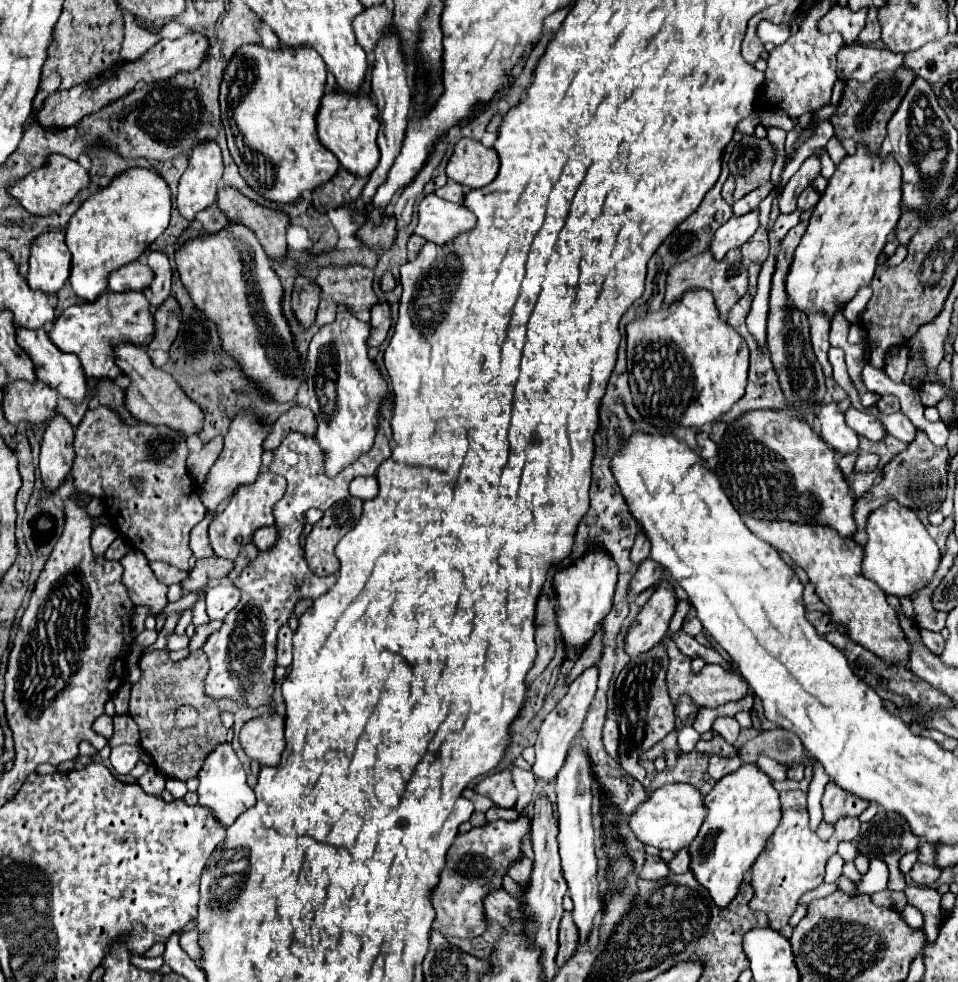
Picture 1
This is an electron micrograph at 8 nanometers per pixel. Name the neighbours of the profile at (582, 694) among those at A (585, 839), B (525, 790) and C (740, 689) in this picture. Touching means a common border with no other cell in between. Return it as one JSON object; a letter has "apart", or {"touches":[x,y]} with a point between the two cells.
{"A":{"touches":[564,759]},"B":{"touches":[534,775]},"C":"apart"}

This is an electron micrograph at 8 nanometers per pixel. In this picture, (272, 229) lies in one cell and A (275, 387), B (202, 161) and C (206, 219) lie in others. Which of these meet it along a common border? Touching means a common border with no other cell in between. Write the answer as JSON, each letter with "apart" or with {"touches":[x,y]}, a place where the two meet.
{"A":{"touches":[255,236]},"B":{"touches":[216,193]},"C":{"touches":[224,211]}}

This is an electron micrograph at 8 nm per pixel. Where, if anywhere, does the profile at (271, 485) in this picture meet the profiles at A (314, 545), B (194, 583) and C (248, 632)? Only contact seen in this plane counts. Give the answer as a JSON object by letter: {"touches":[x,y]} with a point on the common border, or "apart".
{"A":"apart","B":{"touches":[223,557]},"C":{"touches":[282,496]}}

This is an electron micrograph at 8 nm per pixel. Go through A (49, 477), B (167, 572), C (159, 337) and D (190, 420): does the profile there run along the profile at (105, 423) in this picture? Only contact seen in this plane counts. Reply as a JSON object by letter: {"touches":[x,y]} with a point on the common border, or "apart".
{"A":{"touches":[73,450]},"B":{"touches":[171,564]},"C":"apart","D":{"touches":[165,426]}}

